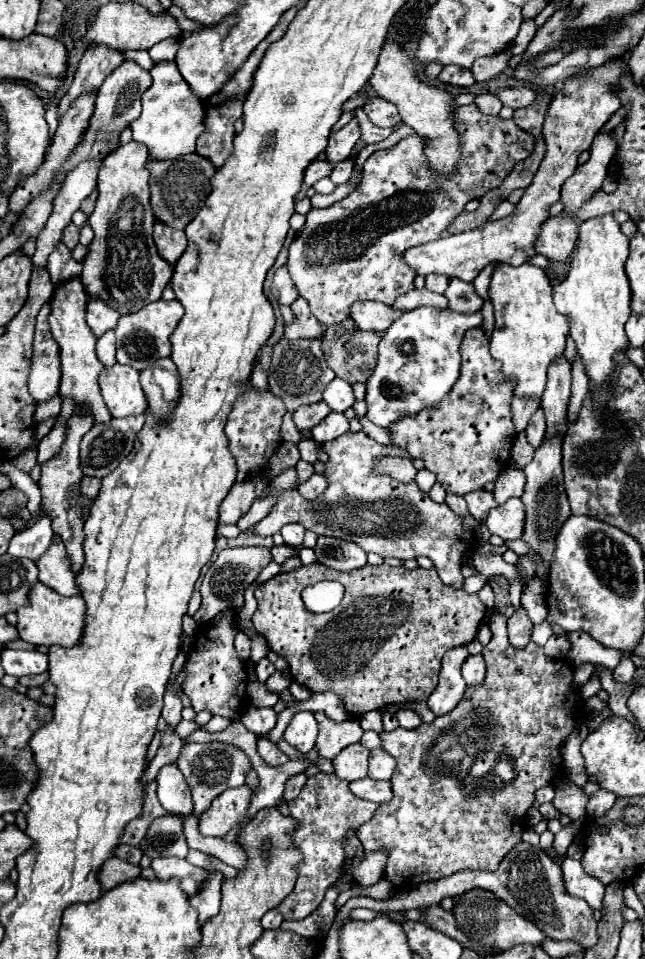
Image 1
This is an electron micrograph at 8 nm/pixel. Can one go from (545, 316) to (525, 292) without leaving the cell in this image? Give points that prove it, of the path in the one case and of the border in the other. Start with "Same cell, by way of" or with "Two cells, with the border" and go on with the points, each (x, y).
Same cell, by way of (528, 307)

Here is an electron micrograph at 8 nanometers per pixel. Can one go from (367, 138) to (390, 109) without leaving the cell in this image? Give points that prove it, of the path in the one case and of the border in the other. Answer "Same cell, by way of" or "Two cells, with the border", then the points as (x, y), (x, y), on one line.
Two cells, with the border (364, 108), (364, 112), (368, 115), (368, 118), (376, 126), (379, 126), (380, 128), (392, 129)

